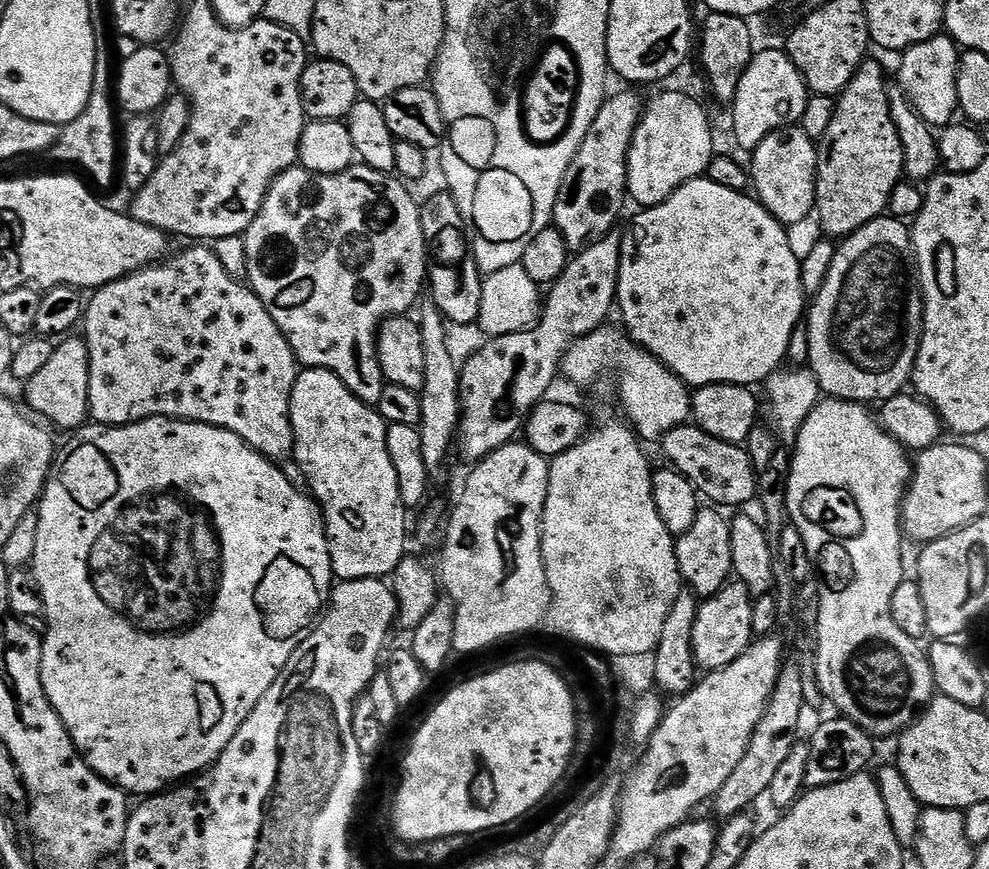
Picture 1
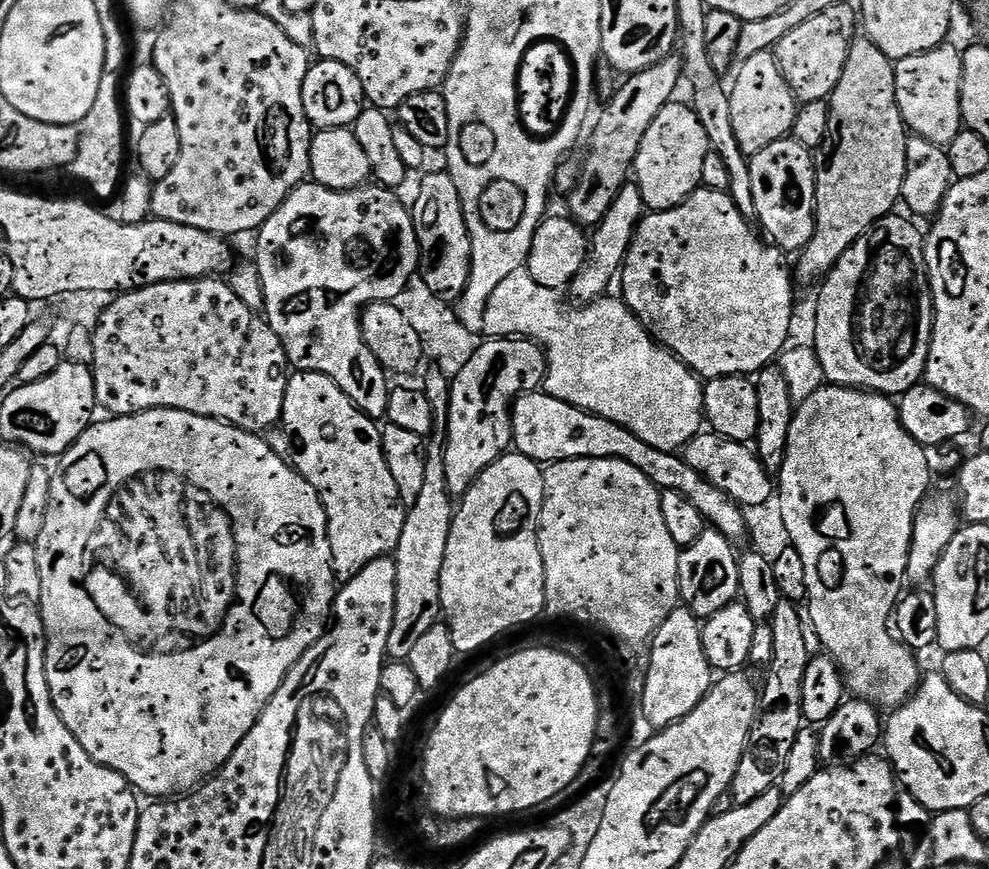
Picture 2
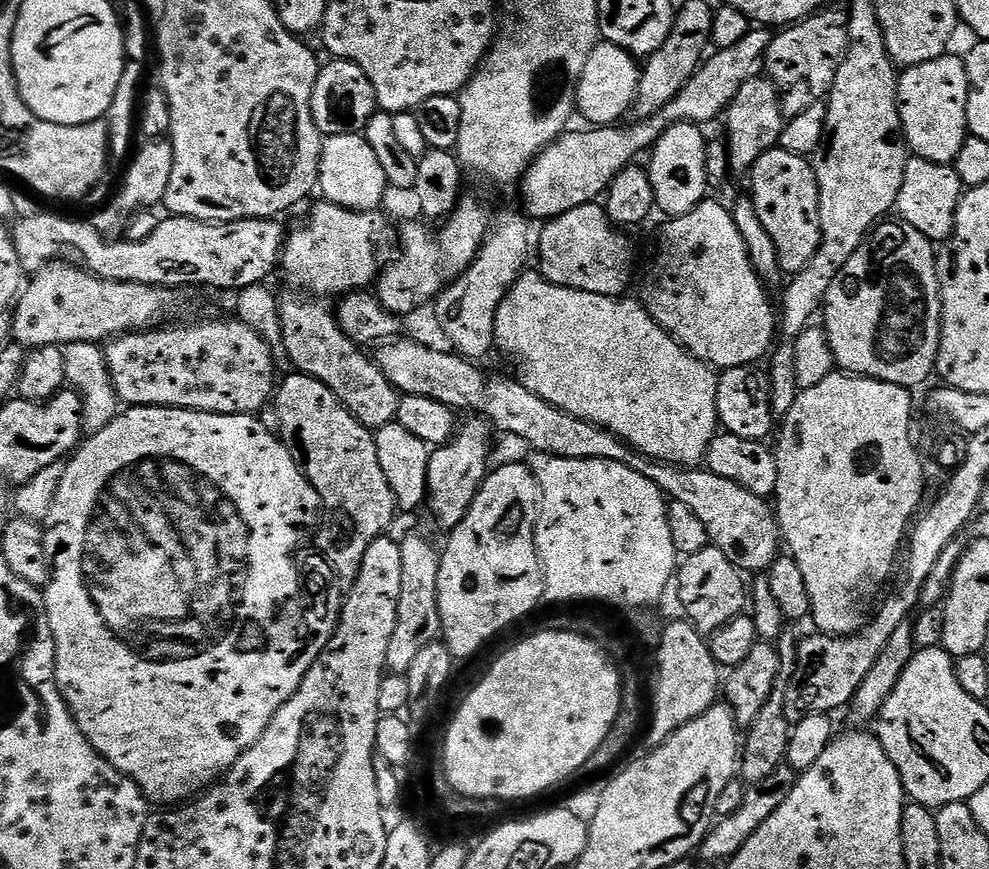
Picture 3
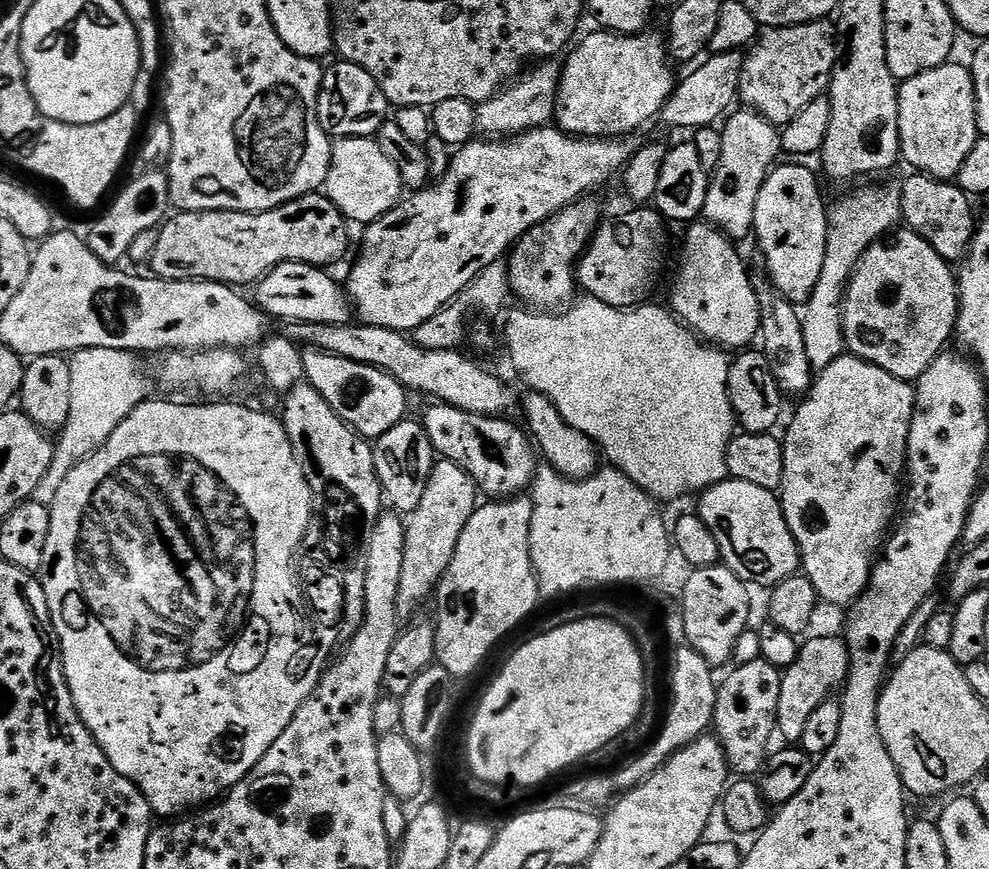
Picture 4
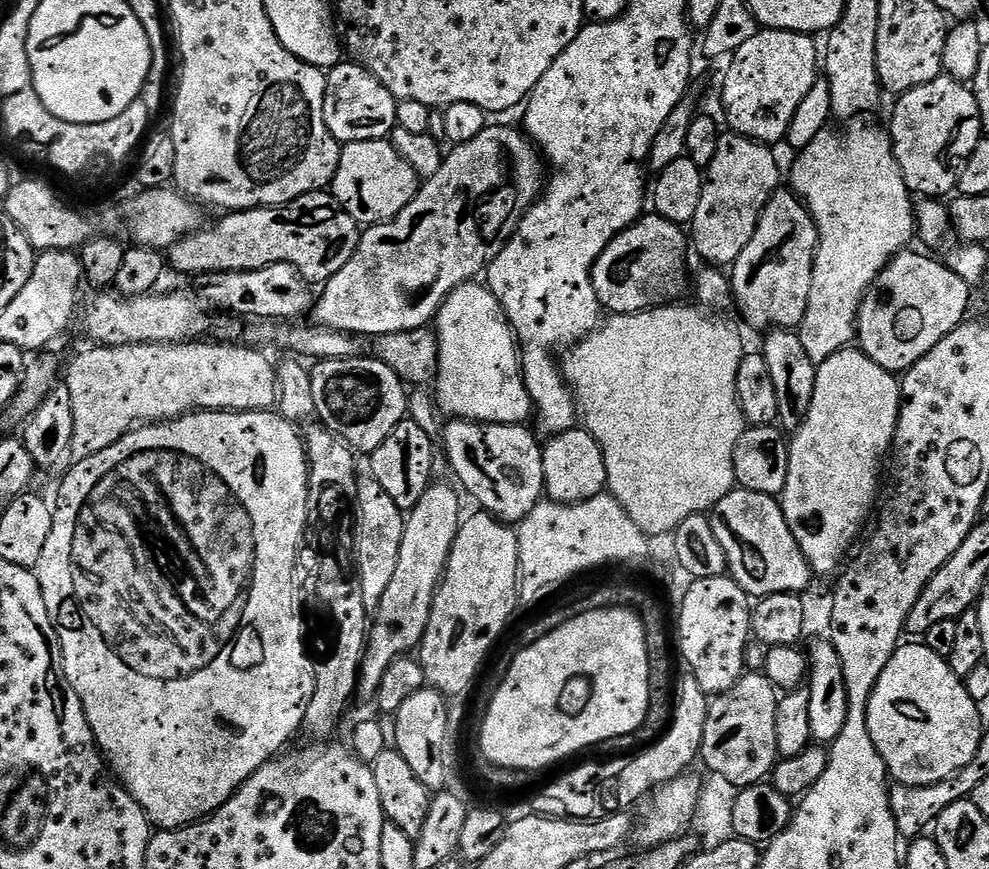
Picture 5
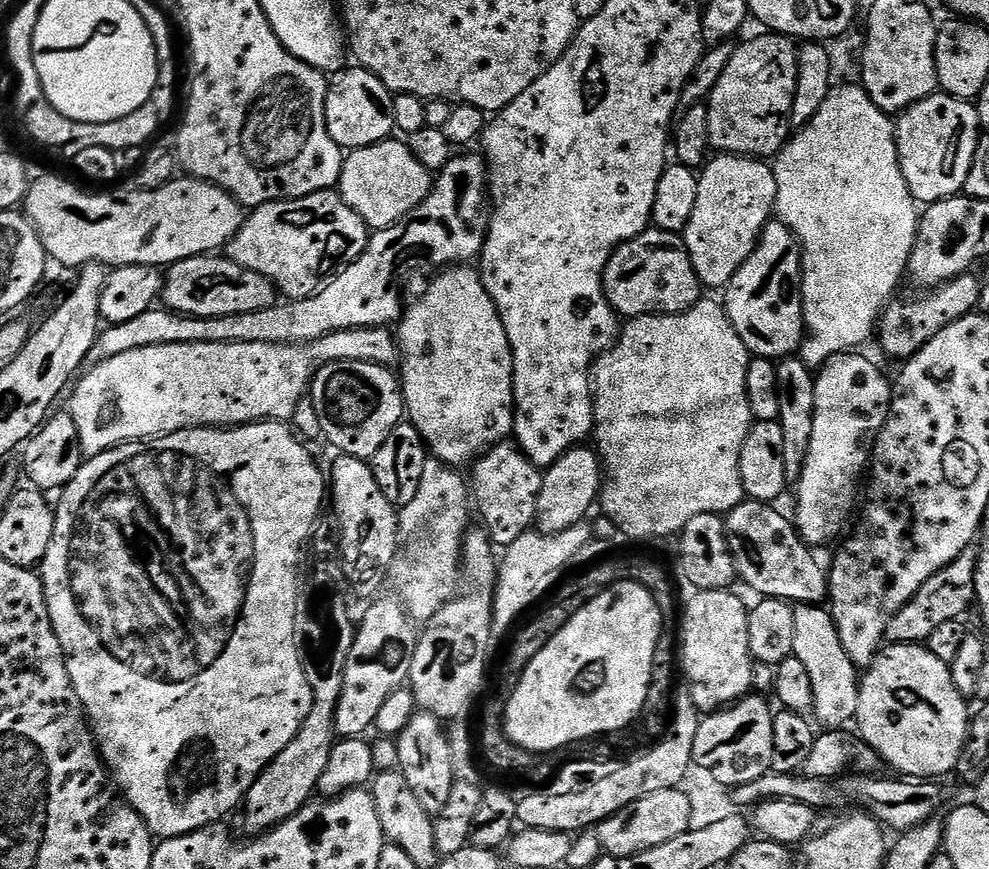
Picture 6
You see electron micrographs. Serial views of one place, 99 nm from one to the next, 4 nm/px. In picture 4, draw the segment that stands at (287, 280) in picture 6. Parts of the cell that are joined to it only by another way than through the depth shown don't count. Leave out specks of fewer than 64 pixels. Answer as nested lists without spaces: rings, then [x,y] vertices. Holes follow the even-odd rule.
[[[324,194],[303,196],[265,212],[177,211],[175,215],[160,225],[158,244],[154,246],[150,261],[151,275],[162,280],[209,280],[233,286],[252,286],[280,264],[293,260],[303,264],[329,266],[348,248],[349,221]]]

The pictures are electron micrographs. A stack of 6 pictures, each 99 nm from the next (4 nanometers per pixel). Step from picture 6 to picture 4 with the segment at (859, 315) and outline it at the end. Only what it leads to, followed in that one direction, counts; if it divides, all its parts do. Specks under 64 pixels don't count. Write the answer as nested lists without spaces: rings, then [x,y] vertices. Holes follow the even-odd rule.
[[[895,187],[893,188],[860,188],[853,196],[844,196],[836,205],[831,205],[828,214],[828,241],[826,242],[826,262],[822,266],[822,278],[818,278],[818,286],[814,286],[814,294],[809,298],[807,304],[802,308],[802,338],[806,340],[806,358],[810,360],[810,366],[814,370],[819,370],[830,366],[830,362],[834,362],[839,356],[845,355],[846,345],[844,343],[844,329],[840,327],[840,306],[844,303],[844,289],[848,286],[848,279],[852,277],[852,271],[856,269],[856,263],[862,258],[862,254],[869,246],[888,235],[901,223],[902,217],[900,214],[900,194]]]

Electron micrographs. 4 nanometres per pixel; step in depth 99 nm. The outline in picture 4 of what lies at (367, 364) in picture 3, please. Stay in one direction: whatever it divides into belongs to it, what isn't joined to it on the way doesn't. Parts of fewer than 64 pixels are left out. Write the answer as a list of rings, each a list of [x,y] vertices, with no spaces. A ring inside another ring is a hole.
[[[308,350],[304,352],[304,380],[311,388],[318,390],[318,394],[346,422],[351,426],[359,436],[365,438],[375,438],[386,434],[398,423],[405,419],[408,408],[409,393],[404,389],[396,379],[374,366],[366,366],[362,362],[350,362],[350,358],[338,358],[334,354],[326,354],[319,350]]]

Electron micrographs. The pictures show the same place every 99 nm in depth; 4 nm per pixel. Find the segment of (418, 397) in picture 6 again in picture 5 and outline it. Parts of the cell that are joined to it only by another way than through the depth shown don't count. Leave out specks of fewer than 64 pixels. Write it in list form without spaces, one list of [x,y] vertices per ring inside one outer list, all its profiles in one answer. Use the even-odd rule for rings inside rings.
[[[469,282],[458,286],[444,300],[440,311],[436,313],[434,321],[434,335],[436,344],[438,345],[438,356],[436,358],[436,369],[434,371],[434,385],[436,384],[436,404],[442,411],[452,420],[477,420],[483,424],[524,424],[531,421],[534,416],[532,399],[524,385],[524,369],[520,366],[520,357],[522,355],[516,333],[512,330],[512,323],[506,318],[506,314],[502,310],[502,306],[498,302],[498,298],[494,298],[494,294],[483,283]]]

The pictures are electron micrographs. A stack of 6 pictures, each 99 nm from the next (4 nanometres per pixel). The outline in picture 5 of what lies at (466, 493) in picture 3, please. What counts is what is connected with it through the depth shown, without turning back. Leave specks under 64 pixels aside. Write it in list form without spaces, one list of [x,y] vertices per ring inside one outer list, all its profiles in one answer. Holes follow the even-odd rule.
[[[439,482],[429,485],[426,494],[407,515],[397,569],[394,570],[393,580],[386,586],[369,625],[368,642],[365,645],[360,679],[357,683],[359,699],[371,701],[389,666],[419,647],[429,624],[436,589],[443,579],[449,552],[461,523],[460,500],[457,494],[448,485]]]

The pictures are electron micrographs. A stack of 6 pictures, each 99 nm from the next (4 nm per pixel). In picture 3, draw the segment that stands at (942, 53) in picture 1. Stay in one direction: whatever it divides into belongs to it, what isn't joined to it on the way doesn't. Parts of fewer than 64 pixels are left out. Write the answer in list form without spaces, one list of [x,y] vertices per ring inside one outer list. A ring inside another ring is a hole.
[[[952,55],[904,68],[896,81],[900,121],[911,155],[939,164],[952,164],[970,135],[966,118],[968,66],[961,57]]]

